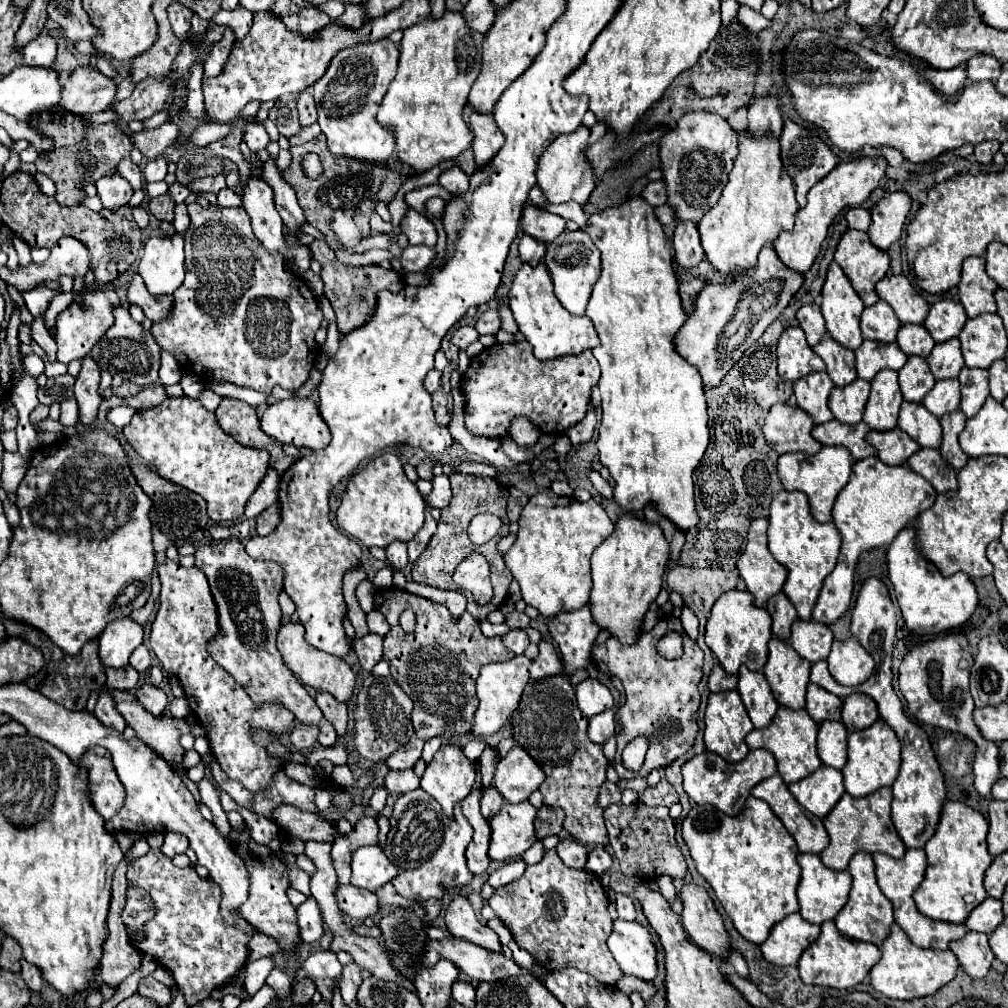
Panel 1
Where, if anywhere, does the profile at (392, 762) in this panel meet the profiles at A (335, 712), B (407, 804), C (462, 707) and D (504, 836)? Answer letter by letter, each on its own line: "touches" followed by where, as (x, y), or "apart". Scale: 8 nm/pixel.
A: apart
B: apart
C: touches (419, 738)
D: apart

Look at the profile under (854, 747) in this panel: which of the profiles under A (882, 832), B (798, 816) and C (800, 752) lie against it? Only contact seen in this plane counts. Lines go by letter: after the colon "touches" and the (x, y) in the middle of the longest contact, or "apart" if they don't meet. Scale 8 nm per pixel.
A: touches (867, 795)
B: apart
C: apart

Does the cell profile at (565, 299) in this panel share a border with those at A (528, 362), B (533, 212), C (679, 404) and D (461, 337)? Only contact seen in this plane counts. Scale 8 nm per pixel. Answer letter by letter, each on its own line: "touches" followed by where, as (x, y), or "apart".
A: apart
B: touches (557, 236)
C: touches (600, 265)
D: apart

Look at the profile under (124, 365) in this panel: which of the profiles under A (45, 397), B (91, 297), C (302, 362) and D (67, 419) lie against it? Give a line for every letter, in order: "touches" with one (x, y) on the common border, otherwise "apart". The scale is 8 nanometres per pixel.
A: apart
B: touches (107, 328)
C: touches (155, 339)
D: apart

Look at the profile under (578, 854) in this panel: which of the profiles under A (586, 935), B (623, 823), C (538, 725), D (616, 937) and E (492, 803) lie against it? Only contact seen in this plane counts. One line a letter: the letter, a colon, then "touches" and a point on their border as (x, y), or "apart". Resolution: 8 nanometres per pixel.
A: touches (565, 862)
B: apart
C: touches (579, 841)
D: apart
E: apart

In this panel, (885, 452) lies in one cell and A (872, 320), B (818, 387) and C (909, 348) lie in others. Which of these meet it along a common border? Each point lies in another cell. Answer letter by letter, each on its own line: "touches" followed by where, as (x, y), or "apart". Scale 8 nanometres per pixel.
A: apart
B: apart
C: apart

